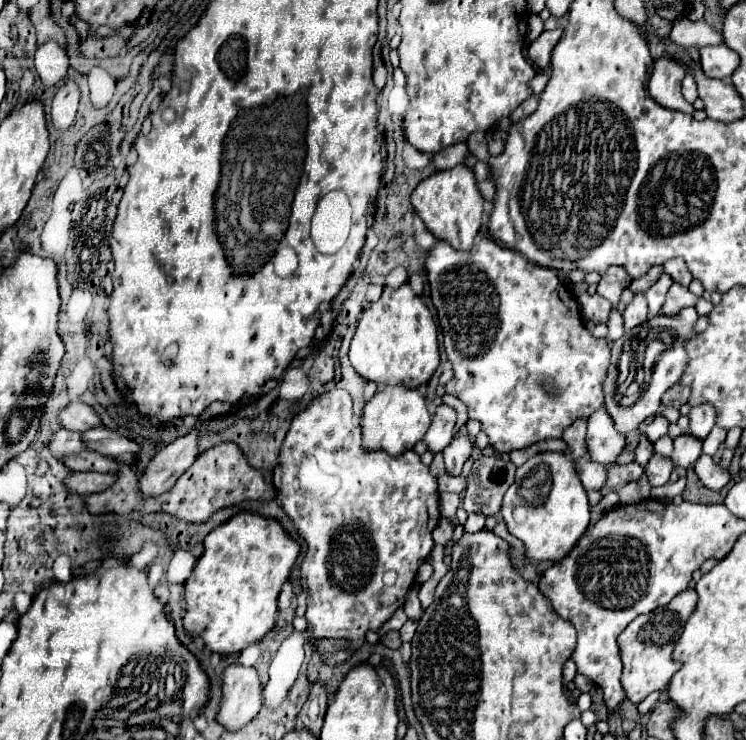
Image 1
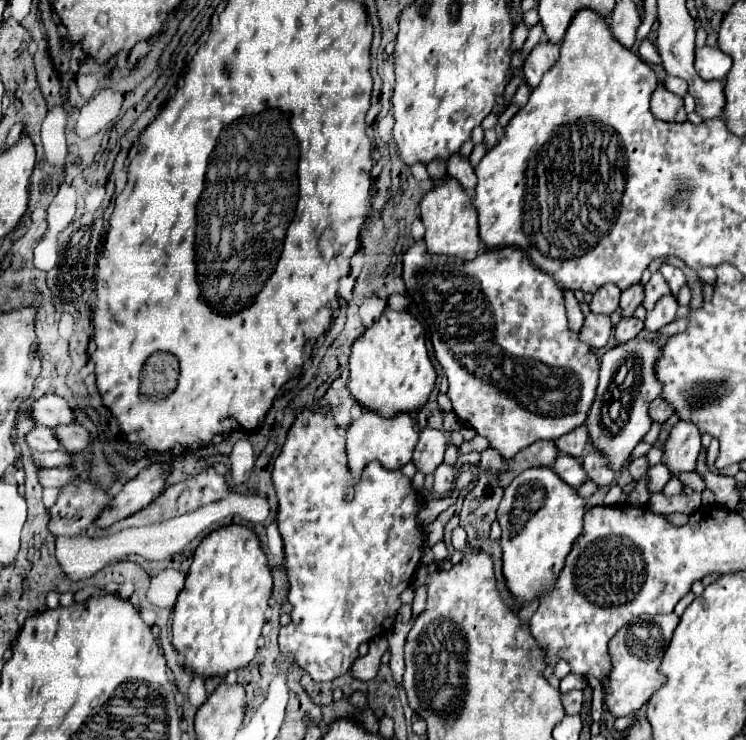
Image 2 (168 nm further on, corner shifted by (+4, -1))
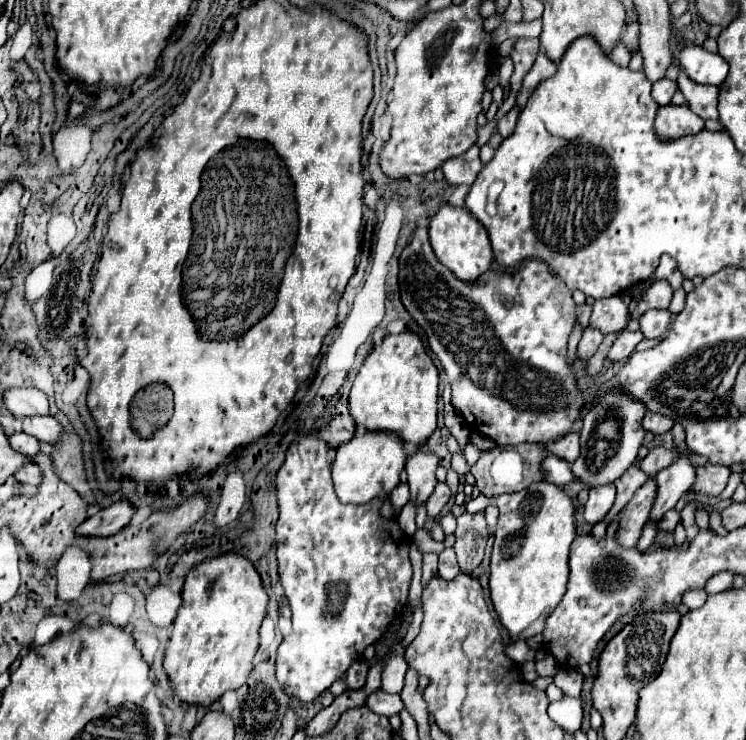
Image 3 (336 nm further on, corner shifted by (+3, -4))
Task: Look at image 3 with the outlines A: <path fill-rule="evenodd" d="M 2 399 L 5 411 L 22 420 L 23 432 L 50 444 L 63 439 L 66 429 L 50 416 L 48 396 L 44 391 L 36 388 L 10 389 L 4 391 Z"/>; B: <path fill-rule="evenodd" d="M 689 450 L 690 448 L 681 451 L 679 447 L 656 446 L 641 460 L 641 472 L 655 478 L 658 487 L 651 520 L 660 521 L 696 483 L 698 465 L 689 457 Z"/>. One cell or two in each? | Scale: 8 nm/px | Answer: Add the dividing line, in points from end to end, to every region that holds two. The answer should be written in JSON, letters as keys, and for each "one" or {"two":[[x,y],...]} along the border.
{"A":{"two":[[49,416],[38,415],[21,419]]},"B":{"two":[[673,447],[673,457],[669,464],[663,467],[654,477]]}}

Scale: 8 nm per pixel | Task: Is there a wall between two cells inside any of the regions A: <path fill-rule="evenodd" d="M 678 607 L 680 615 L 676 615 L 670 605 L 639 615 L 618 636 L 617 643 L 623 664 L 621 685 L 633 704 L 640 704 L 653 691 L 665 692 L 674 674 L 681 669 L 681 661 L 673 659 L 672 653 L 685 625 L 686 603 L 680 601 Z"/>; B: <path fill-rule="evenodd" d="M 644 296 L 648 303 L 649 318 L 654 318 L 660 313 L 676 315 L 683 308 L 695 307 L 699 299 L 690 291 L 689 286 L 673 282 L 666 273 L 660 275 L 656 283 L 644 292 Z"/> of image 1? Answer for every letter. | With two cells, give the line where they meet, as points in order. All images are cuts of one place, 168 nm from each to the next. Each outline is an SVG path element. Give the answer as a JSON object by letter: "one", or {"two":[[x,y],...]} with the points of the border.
{"A":"one","B":{"two":[[673,282],[667,290],[660,309],[661,312]]}}

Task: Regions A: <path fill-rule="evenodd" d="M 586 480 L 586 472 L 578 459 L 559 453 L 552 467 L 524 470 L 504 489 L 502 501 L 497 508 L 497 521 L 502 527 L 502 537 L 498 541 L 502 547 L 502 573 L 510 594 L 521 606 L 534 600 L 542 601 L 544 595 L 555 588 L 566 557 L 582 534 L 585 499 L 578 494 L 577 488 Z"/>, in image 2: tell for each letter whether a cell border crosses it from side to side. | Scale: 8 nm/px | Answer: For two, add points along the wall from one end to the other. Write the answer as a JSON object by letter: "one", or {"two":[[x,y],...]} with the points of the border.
{"A":{"two":[[552,467],[562,480],[576,489]]}}

